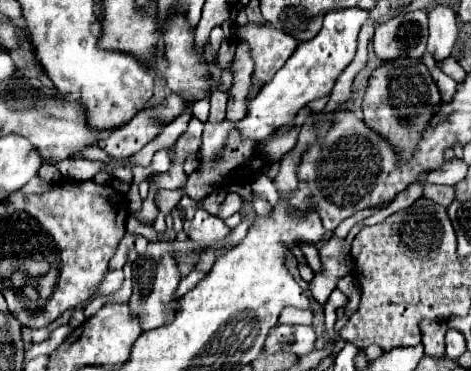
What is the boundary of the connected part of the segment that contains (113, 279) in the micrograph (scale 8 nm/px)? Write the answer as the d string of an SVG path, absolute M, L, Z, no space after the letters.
M109 270L109 272L105 272L101 284L97 286L95 294L89 300L99 298L99 296L107 296L107 294L113 294L113 292L117 292L121 288L121 284L123 284L123 270Z

